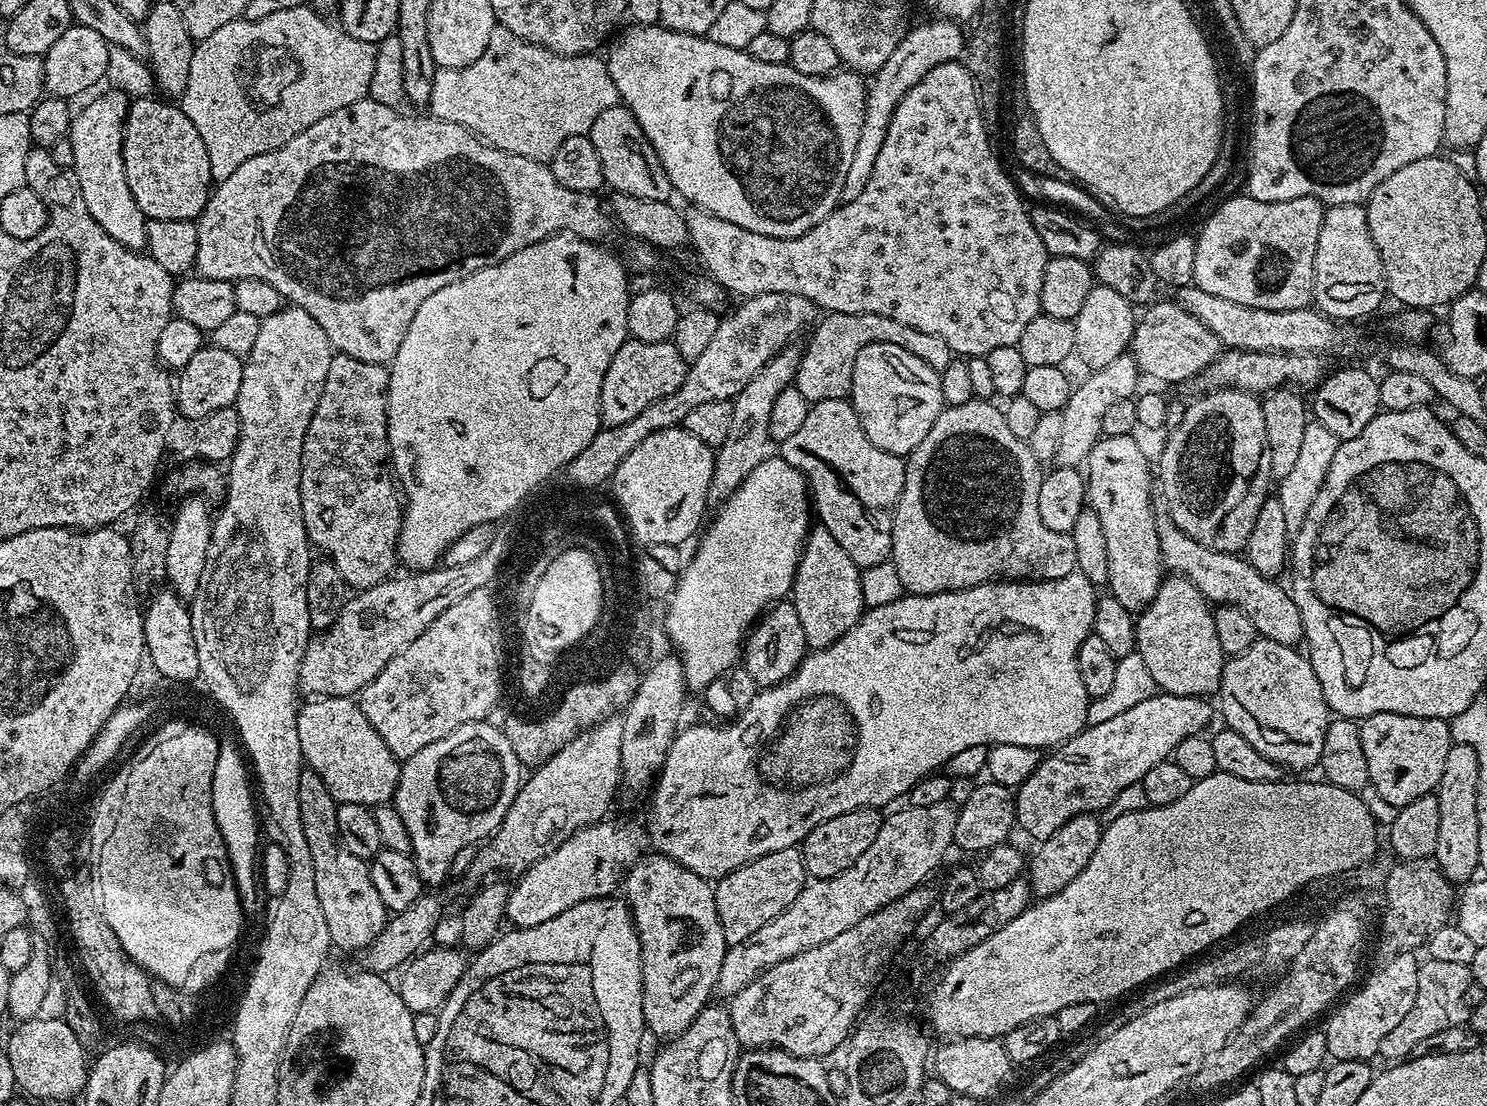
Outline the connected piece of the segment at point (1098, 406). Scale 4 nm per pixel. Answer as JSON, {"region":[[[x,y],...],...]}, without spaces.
{"region":[[[1128,354],[1114,358],[1110,366],[1102,366],[1087,374],[1089,376],[1081,384],[1077,383],[1073,387],[1066,406],[1060,412],[1062,434],[1058,437],[1054,460],[1061,468],[1079,469],[1087,461],[1090,450],[1094,450],[1094,446],[1102,438],[1102,417],[1106,415],[1106,410],[1114,406],[1114,402],[1133,399],[1141,387],[1139,384],[1142,373]]]}

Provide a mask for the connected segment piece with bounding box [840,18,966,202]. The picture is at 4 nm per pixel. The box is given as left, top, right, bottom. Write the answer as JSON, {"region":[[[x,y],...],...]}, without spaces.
{"region":[[[932,18],[929,24],[913,27],[904,36],[903,42],[886,58],[884,65],[874,73],[866,88],[864,98],[864,121],[858,134],[858,143],[854,149],[854,162],[850,162],[850,170],[846,174],[846,182],[842,182],[841,201],[847,202],[858,198],[866,182],[870,182],[870,174],[874,174],[874,158],[878,158],[878,150],[882,150],[882,142],[886,140],[886,130],[890,124],[893,110],[898,102],[917,84],[934,66],[942,66],[959,61],[966,52],[966,36],[960,33],[961,25],[947,19]]]}

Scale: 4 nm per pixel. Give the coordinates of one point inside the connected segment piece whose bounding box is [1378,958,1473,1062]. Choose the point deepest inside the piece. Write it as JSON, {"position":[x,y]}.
{"position":[1439,1003]}

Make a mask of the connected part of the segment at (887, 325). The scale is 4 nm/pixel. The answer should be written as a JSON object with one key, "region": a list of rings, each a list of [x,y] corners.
{"region":[[[830,312],[819,317],[818,323],[811,329],[811,332],[812,337],[809,338],[808,345],[806,343],[803,345],[798,374],[794,381],[794,387],[809,402],[842,400],[851,393],[854,362],[862,346],[897,344],[902,346],[902,350],[910,350],[914,358],[922,358],[922,362],[926,362],[930,370],[938,373],[946,370],[946,366],[950,366],[954,358],[950,346],[946,346],[942,338],[934,334],[922,334],[922,330],[902,326],[902,322],[894,322],[894,318],[882,318],[882,314]]]}

